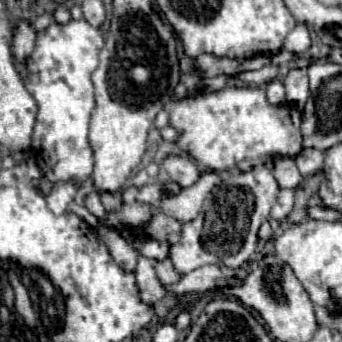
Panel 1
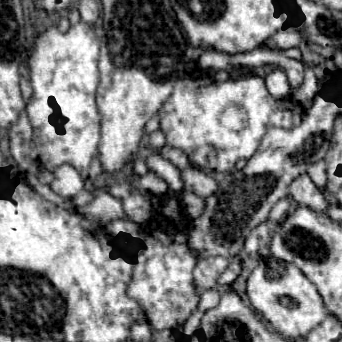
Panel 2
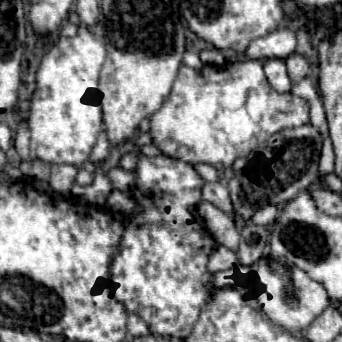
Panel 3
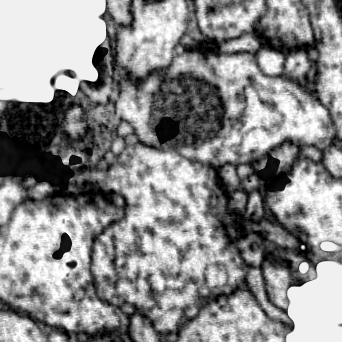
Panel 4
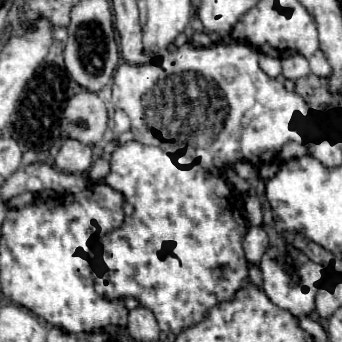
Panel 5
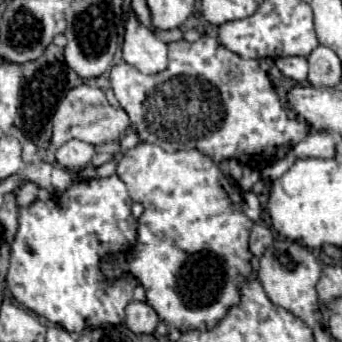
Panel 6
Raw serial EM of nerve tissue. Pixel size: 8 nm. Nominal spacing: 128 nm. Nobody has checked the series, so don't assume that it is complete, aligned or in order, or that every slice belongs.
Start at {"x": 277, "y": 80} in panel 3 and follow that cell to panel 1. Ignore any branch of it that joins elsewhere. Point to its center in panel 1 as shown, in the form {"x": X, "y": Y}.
{"x": 276, "y": 93}

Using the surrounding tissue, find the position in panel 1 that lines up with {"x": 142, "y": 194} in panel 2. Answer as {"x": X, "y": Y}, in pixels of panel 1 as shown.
{"x": 142, "y": 194}

